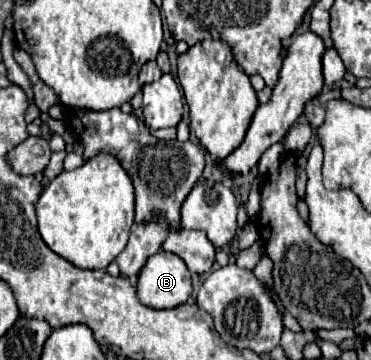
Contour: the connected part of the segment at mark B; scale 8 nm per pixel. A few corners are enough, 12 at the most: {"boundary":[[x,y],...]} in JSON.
{"boundary":[[166,251],[138,275],[138,299],[172,309],[192,295],[186,263]]}

